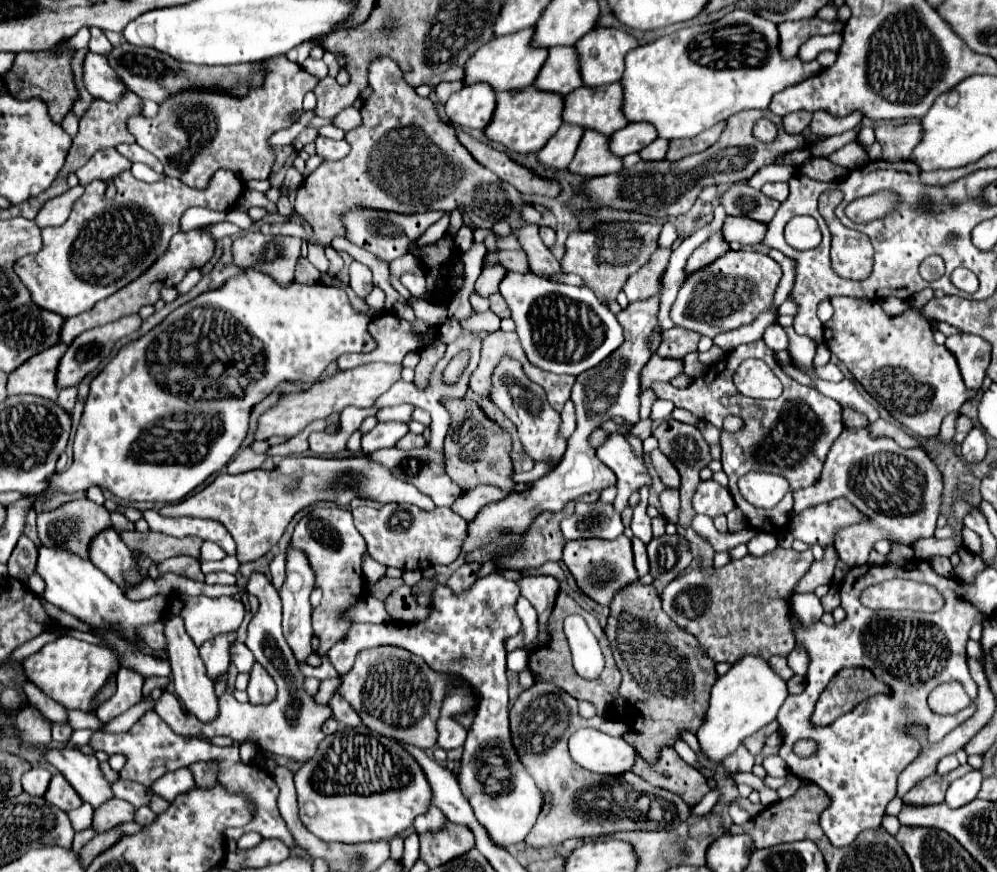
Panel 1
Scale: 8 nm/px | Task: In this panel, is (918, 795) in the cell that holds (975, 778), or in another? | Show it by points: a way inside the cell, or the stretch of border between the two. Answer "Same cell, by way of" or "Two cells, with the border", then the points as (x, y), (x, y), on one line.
Two cells, with the border (945, 802), (945, 794), (950, 783), (969, 772)

